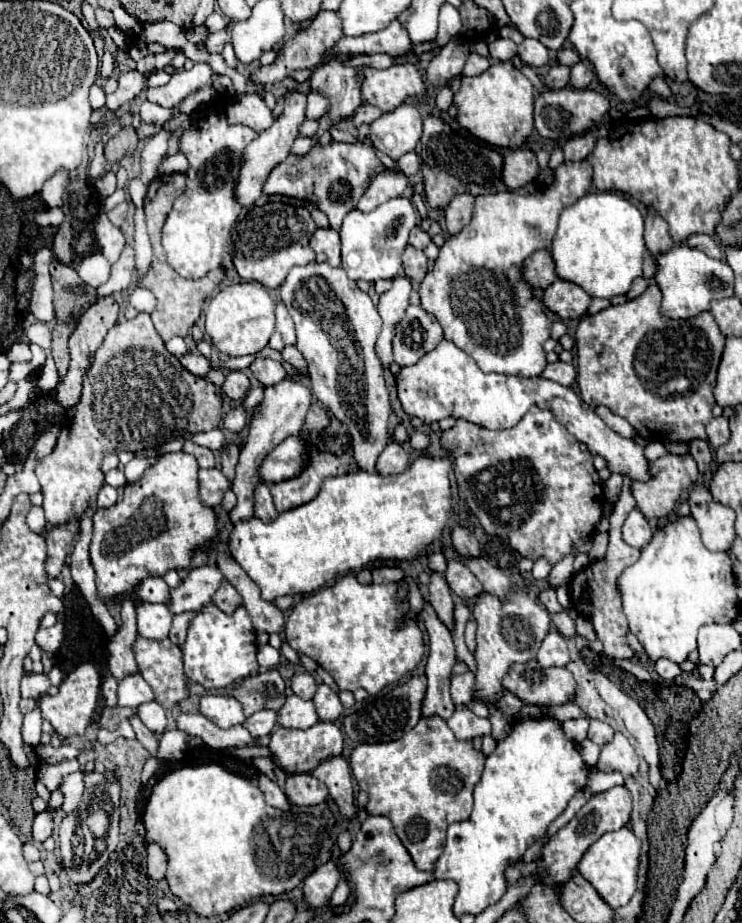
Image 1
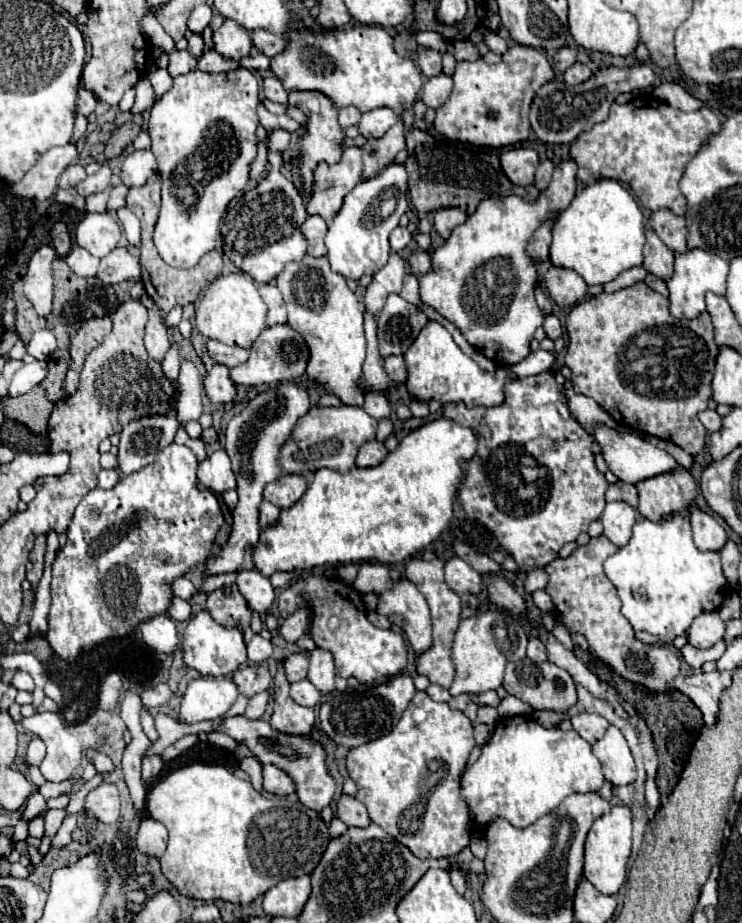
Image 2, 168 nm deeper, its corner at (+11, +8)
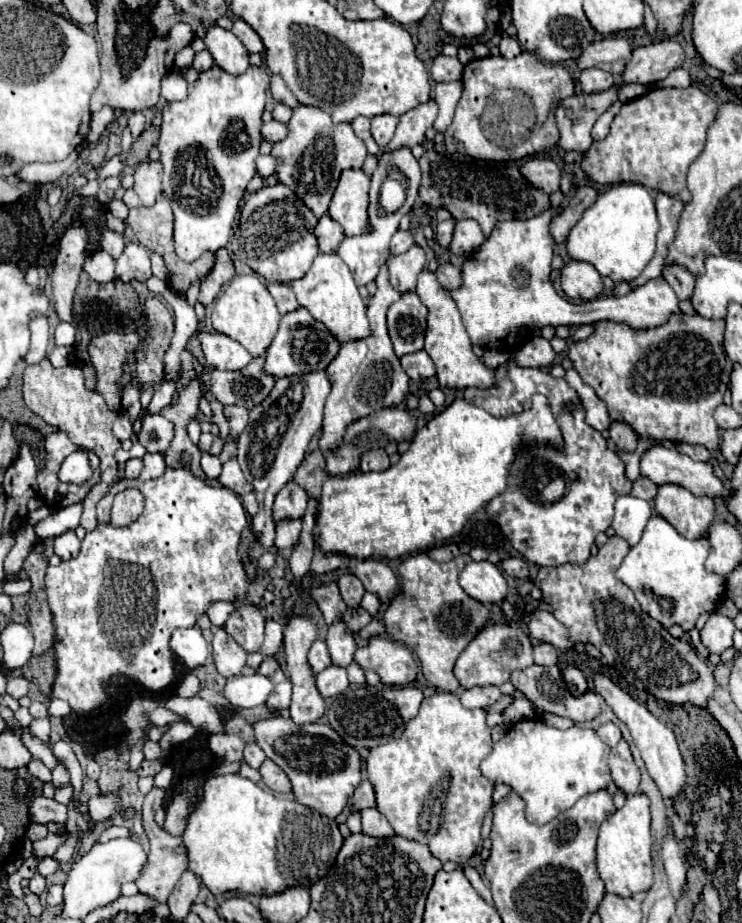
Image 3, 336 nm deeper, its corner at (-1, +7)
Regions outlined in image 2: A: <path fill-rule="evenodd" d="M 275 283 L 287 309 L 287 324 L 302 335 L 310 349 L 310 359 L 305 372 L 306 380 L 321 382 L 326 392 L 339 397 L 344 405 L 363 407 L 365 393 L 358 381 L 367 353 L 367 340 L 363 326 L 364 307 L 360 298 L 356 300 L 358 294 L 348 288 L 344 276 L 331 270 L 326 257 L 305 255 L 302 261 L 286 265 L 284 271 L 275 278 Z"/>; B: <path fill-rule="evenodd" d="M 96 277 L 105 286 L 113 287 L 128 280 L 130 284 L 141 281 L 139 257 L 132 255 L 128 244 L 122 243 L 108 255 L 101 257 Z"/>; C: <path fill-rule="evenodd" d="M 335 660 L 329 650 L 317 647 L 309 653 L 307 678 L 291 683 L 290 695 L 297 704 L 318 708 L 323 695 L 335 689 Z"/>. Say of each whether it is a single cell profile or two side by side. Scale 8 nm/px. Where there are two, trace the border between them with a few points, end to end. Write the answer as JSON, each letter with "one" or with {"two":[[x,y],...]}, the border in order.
{"A":"one","B":"one","C":{"two":[[307,676],[307,679],[322,695]]}}

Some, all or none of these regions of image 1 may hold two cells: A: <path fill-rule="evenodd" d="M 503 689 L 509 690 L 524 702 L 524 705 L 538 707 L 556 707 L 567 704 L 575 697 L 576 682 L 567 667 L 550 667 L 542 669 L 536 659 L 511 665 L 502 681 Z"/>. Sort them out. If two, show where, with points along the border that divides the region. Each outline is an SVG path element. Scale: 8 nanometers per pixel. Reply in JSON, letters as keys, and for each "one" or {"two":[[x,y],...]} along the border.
{"A":"one"}

